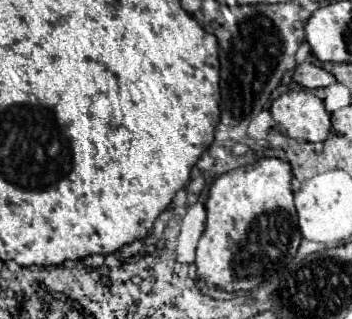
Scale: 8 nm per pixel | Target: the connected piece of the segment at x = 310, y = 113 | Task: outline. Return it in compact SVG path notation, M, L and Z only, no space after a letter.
M299 89L299 91L287 91L281 97L277 97L271 105L271 117L277 125L277 129L291 137L291 139L301 139L301 141L325 141L329 131L331 131L331 115L325 111L323 101L313 95L307 89Z

